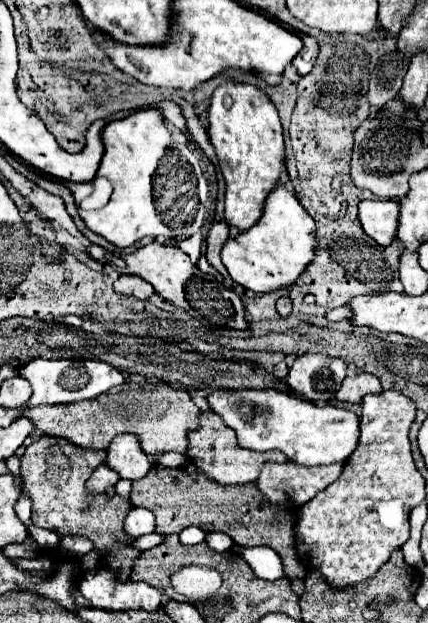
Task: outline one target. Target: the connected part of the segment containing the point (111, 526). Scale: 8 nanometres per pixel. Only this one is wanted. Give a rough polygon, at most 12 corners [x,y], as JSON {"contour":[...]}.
{"contour":[[57,437],[25,449],[33,525],[91,539],[129,581],[143,553],[123,531],[133,503],[89,493],[105,451]]}

